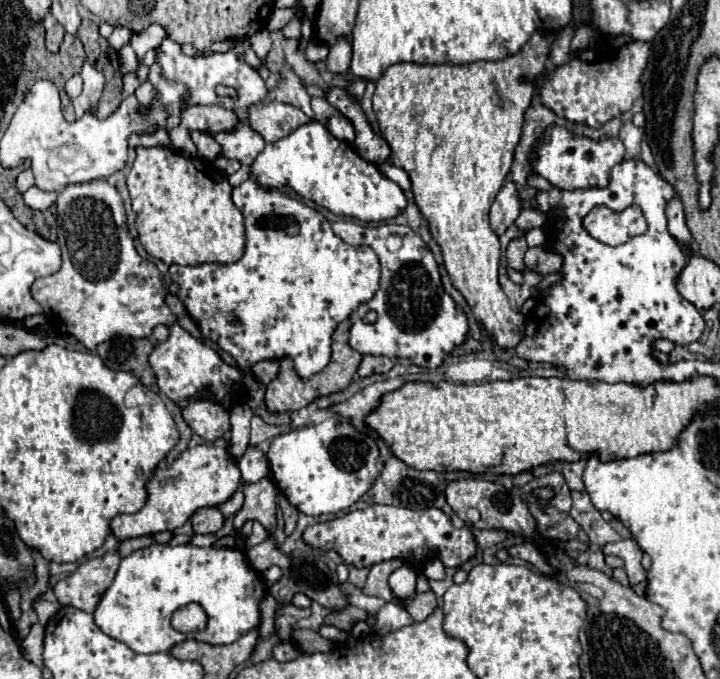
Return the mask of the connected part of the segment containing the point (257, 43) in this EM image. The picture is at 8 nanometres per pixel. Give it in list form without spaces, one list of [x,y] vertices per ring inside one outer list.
[[[261,29],[257,31],[255,35],[249,37],[249,43],[251,43],[251,49],[259,55],[259,57],[267,57],[267,51],[271,47],[271,39],[269,39],[269,31],[267,29]]]

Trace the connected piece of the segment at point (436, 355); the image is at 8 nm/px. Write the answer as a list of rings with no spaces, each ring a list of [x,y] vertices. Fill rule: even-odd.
[[[341,219],[341,221],[331,223],[331,227],[333,227],[333,233],[337,237],[341,237],[345,243],[349,243],[349,245],[367,245],[381,259],[379,291],[373,295],[373,299],[369,299],[367,303],[361,303],[349,317],[349,323],[351,323],[351,327],[349,327],[349,345],[361,355],[385,355],[390,358],[409,359],[415,365],[427,367],[427,369],[441,367],[445,363],[445,359],[451,355],[451,351],[455,347],[459,347],[461,343],[465,343],[465,339],[469,335],[469,323],[467,323],[465,311],[445,291],[445,287],[441,283],[441,275],[439,275],[439,265],[437,265],[431,249],[427,247],[427,243],[421,239],[421,235],[417,235],[407,225],[393,225],[393,223],[359,225],[355,221]],[[389,235],[399,235],[403,239],[401,249],[389,251],[385,247],[385,241],[387,241]],[[369,313],[375,315],[373,321],[367,317]]]

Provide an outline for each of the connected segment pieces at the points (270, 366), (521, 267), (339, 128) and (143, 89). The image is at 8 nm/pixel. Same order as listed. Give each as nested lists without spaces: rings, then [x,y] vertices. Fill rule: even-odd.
[[[273,359],[273,361],[261,361],[253,367],[253,375],[257,381],[261,383],[271,383],[275,377],[277,377],[277,371],[279,371],[279,361]]]
[[[517,235],[515,239],[509,241],[507,245],[507,251],[505,251],[505,257],[507,257],[507,265],[515,271],[527,271],[525,267],[525,261],[523,261],[523,255],[527,251],[527,241],[525,241],[525,235]]]
[[[343,115],[331,117],[331,119],[327,121],[327,129],[329,129],[333,135],[337,135],[337,139],[341,139],[341,141],[347,141],[347,143],[353,143],[353,141],[355,141],[353,125],[351,125],[351,121],[349,121],[347,117],[343,117]]]
[[[145,81],[145,83],[141,83],[141,85],[137,87],[135,97],[137,97],[137,101],[139,101],[141,105],[149,107],[149,103],[153,103],[153,99],[157,99],[157,91],[153,91],[153,87],[149,87],[149,81]]]

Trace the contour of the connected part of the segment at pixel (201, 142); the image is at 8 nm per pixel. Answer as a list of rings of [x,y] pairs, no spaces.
[[[193,131],[193,143],[197,148],[197,156],[209,163],[213,163],[217,157],[219,157],[219,151],[221,147],[213,141],[211,135],[207,133],[201,133],[201,131]]]

